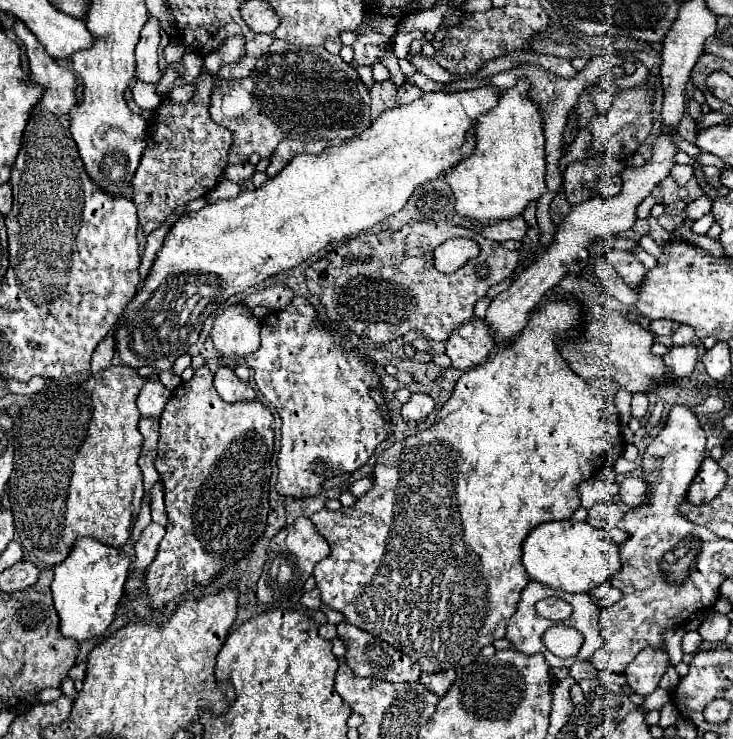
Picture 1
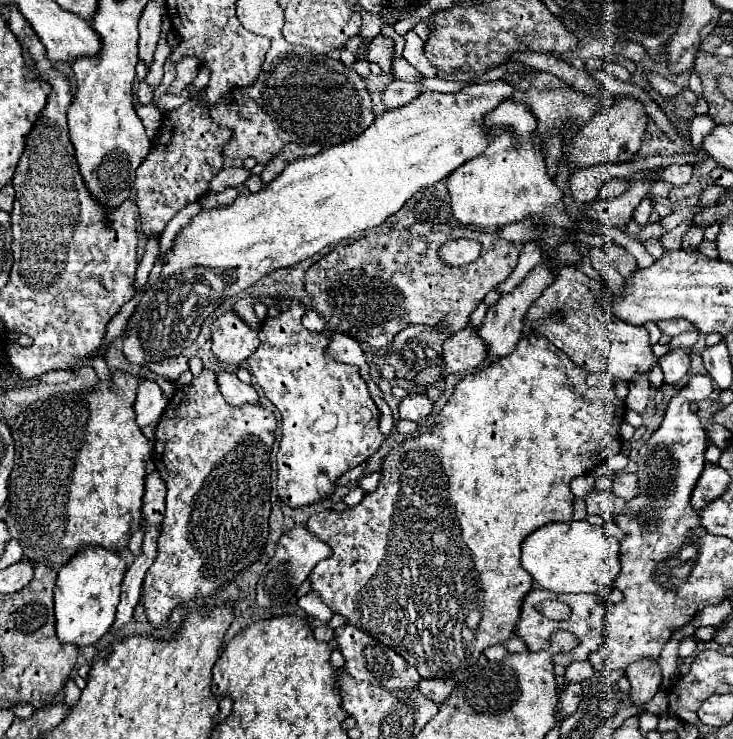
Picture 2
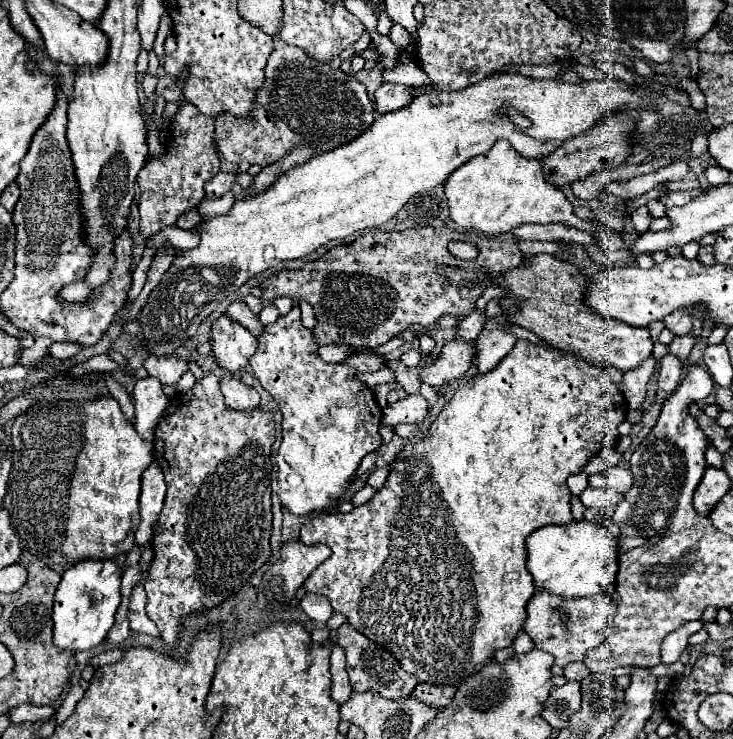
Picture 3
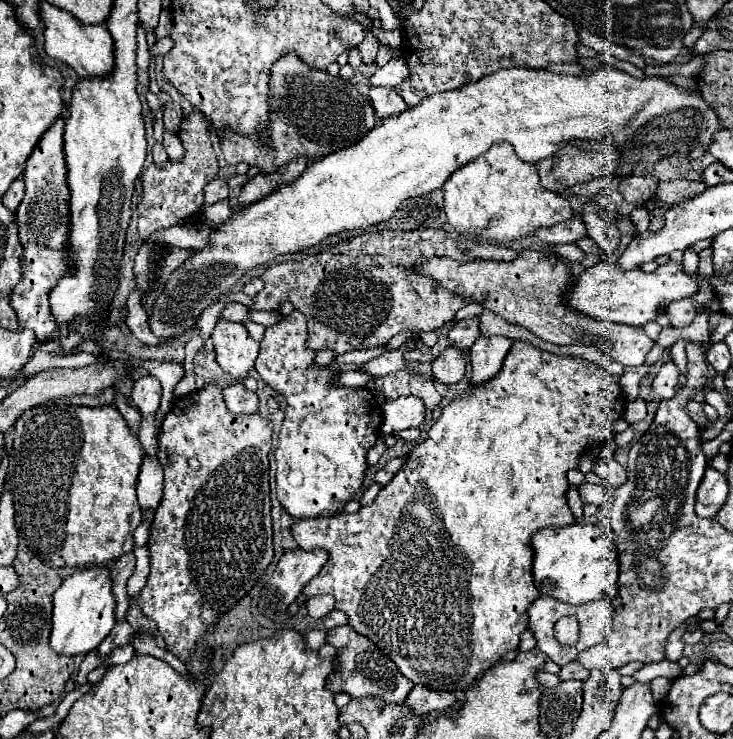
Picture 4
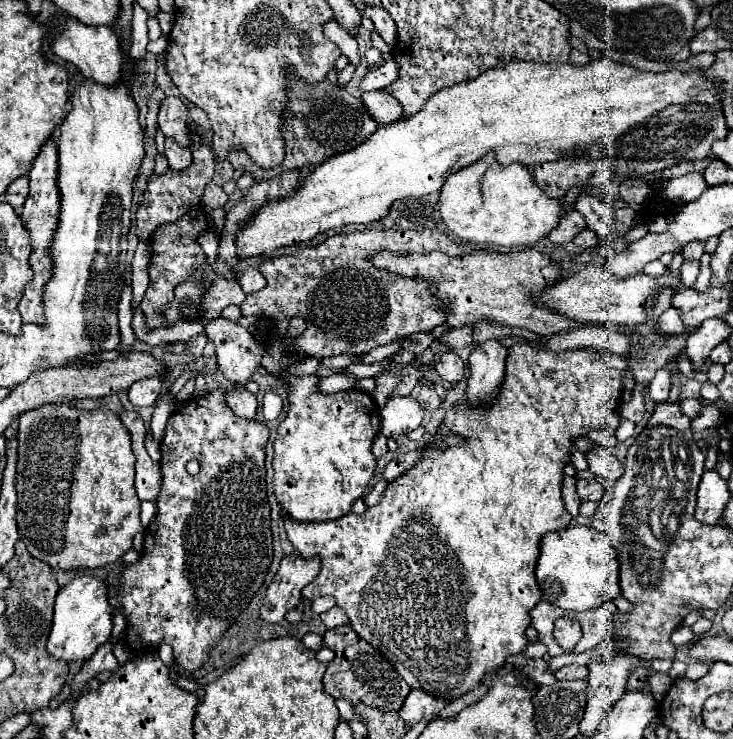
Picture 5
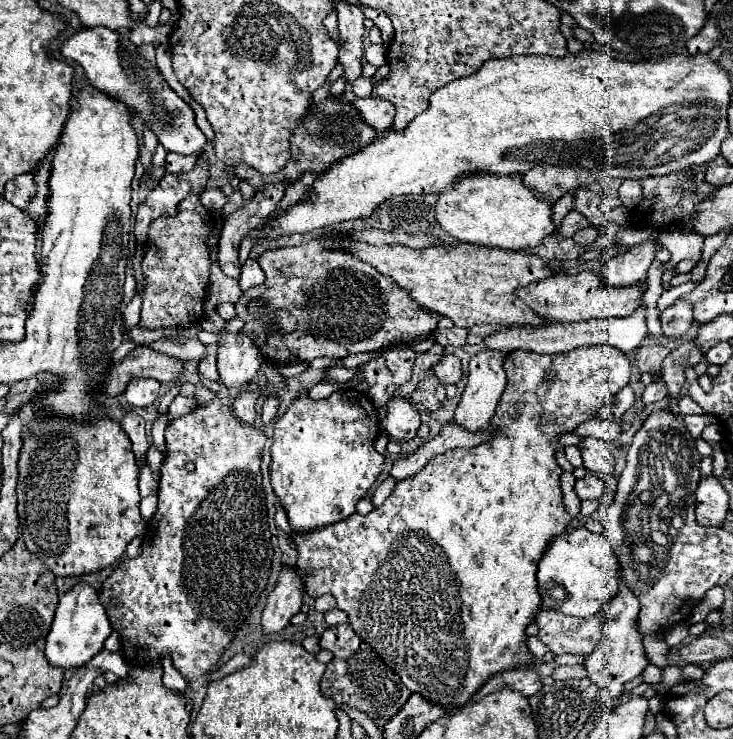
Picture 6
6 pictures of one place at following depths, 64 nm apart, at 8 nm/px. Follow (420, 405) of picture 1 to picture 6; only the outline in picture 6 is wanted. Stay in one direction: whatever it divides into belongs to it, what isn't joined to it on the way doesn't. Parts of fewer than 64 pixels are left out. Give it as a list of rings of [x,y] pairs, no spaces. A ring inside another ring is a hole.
[[[392,398],[386,404],[386,418],[382,420],[382,428],[394,440],[410,440],[416,436],[420,426],[420,414],[414,404],[406,398]]]

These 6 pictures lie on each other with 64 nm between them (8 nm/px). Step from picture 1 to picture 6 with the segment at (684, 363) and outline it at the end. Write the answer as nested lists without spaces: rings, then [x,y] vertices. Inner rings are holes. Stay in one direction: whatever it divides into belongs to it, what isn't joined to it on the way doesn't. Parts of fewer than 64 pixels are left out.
[[[654,380],[654,382],[650,382],[648,386],[646,386],[646,390],[644,390],[644,394],[642,394],[642,402],[644,404],[654,404],[654,402],[658,402],[658,400],[662,400],[662,398],[666,398],[666,384],[660,380]]]

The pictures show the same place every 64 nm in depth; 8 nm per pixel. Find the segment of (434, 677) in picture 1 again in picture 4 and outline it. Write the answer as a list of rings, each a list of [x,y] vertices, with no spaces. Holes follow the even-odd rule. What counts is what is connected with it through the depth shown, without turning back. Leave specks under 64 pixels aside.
[[[414,686],[414,690],[408,694],[406,702],[412,706],[416,714],[428,714],[436,710],[446,710],[456,702],[454,692],[440,692],[440,690],[430,690],[424,686]]]

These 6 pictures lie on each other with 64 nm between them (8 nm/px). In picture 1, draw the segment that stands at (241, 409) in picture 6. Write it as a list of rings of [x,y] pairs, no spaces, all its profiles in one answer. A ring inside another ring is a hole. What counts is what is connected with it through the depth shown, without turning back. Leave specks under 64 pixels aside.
[[[220,366],[214,374],[214,388],[226,402],[240,402],[240,400],[254,400],[256,392],[248,382],[242,382],[232,368]]]

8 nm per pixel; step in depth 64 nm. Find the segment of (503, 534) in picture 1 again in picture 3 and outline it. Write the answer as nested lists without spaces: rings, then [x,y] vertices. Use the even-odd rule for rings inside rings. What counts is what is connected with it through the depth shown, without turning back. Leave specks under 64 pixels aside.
[[[518,340],[514,350],[500,360],[496,368],[486,374],[476,374],[468,382],[464,382],[456,394],[448,400],[446,408],[438,414],[438,424],[416,442],[408,442],[392,462],[386,484],[362,506],[356,506],[348,514],[340,512],[322,512],[310,520],[310,526],[302,526],[300,540],[306,544],[326,544],[332,550],[332,556],[324,560],[312,576],[304,582],[306,592],[322,594],[330,600],[334,612],[346,616],[346,620],[370,640],[390,646],[390,652],[400,660],[400,664],[414,674],[420,682],[428,684],[456,684],[470,676],[478,664],[492,658],[494,650],[512,646],[512,640],[522,630],[524,624],[524,608],[534,594],[532,574],[526,570],[526,552],[524,540],[546,524],[568,524],[572,522],[570,514],[570,490],[566,486],[566,478],[582,472],[582,468],[596,456],[606,442],[612,446],[618,442],[618,426],[626,420],[626,400],[620,390],[612,384],[610,376],[604,368],[592,368],[584,360],[560,354],[550,344],[532,344],[528,340]]]

